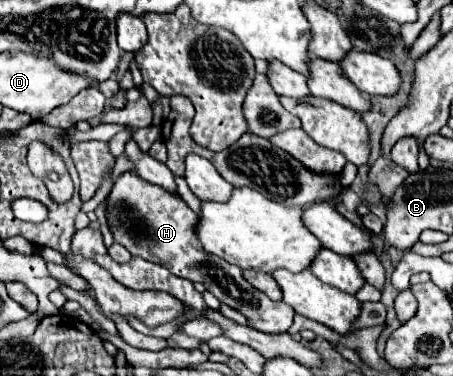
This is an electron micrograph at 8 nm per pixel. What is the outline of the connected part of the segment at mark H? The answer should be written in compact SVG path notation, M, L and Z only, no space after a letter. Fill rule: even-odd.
M123 172L115 180L105 200L105 216L115 236L115 242L123 244L133 256L141 256L149 262L163 264L175 276L189 278L191 282L203 282L205 288L223 302L219 308L223 316L237 324L247 325L248 321L244 317L247 316L251 326L261 332L267 334L287 332L287 328L293 324L293 316L295 316L293 308L287 308L287 304L283 304L281 300L273 302L263 292L247 284L239 268L203 250L203 246L195 236L195 222L197 222L195 212L199 212L199 198L189 190L183 176L175 176L175 182L179 194L167 192L157 184L147 184L147 180L143 180L135 172ZM183 200L187 200L187 204Z

